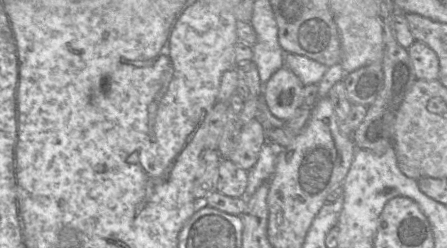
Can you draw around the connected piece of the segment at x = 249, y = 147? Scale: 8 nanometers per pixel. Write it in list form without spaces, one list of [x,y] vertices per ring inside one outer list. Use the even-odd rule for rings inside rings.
[[[253,119],[243,126],[238,144],[228,158],[244,170],[249,170],[256,164],[266,141],[267,130],[257,119]]]

